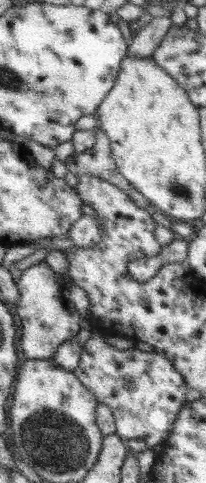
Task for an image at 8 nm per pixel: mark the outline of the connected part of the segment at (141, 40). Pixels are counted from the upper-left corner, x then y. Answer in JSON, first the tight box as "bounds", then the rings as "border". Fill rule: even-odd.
{"bounds":[126,16,171,58],"border":[[[170,16],[152,17],[145,26],[137,28],[135,37],[132,37],[131,44],[128,45],[126,56],[149,58],[171,26],[171,21]]]}

